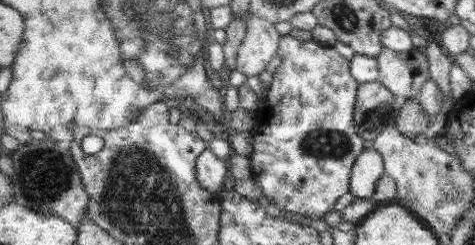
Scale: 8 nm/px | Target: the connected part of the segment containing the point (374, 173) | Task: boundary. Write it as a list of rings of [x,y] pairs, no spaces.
[[[373,148],[361,150],[350,169],[349,193],[353,197],[371,197],[375,182],[383,173],[383,160],[377,151]]]

